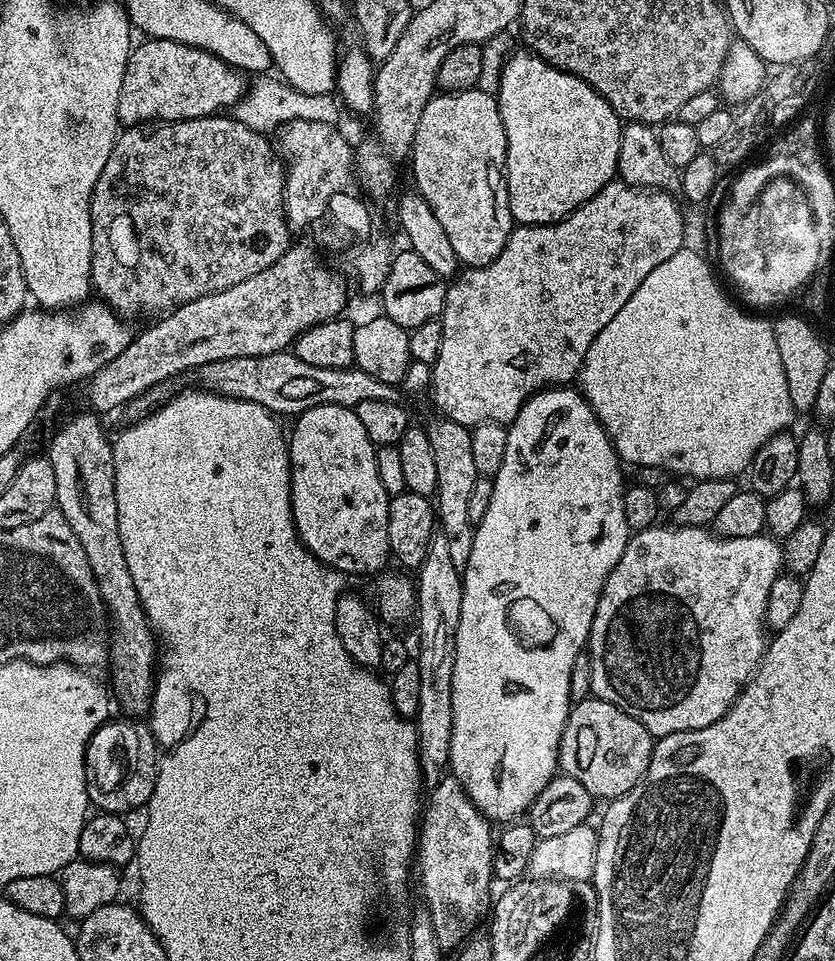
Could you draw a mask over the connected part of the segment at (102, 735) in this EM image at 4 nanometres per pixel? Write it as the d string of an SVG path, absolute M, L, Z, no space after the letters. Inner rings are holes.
M120 718L124 720L109 719L90 738L88 743L88 799L93 805L96 804L101 813L125 814L135 808L143 809L156 785L156 770L158 767L158 749L156 738L152 735L151 727L147 723L136 718Z

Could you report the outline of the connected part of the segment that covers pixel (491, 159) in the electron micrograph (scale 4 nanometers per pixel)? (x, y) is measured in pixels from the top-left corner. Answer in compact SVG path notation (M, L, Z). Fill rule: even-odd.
M479 86L461 92L441 91L434 95L419 119L411 160L412 176L416 179L415 191L423 196L430 210L434 210L434 218L438 218L442 230L446 230L446 238L450 238L450 246L454 246L454 254L458 254L461 265L477 268L494 262L494 258L502 254L514 227L508 183L504 177L506 130L502 130L502 114L495 95L483 92Z

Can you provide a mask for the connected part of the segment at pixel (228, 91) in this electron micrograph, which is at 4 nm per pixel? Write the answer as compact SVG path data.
M153 40L137 43L126 62L126 74L122 78L122 94L118 94L118 118L124 126L144 126L149 122L193 120L203 116L215 116L225 110L235 109L236 103L246 91L245 73L232 68L222 58L201 48L186 46L173 40Z

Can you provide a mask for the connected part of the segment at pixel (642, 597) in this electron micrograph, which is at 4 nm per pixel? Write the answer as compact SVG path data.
M653 526L643 528L641 532L632 532L626 542L626 550L622 550L622 558L618 558L618 566L610 570L606 582L602 586L602 594L598 598L598 606L594 610L594 622L590 626L590 634L586 651L590 656L593 668L591 695L597 700L605 700L618 710L626 710L630 718L638 718L642 726L653 738L682 734L686 730L702 730L702 726L710 726L718 722L730 710L732 703L740 697L740 691L752 679L760 660L764 657L766 647L766 606L770 598L770 590L777 576L784 568L784 550L781 541L761 534L750 538L730 538L717 536L715 531L707 527L690 528L687 526L671 526L660 528Z

